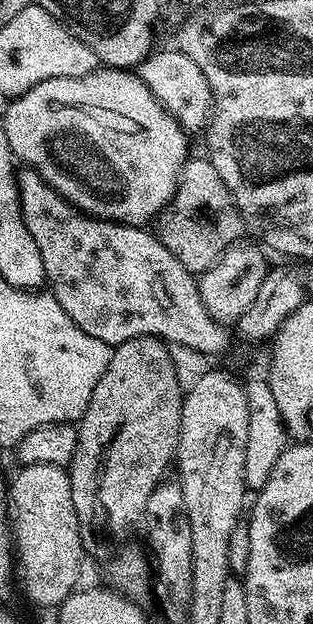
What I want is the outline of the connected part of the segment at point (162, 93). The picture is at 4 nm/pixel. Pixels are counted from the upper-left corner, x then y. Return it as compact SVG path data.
M176 48L152 51L139 64L137 74L160 102L162 109L168 111L183 130L200 131L208 123L208 117L213 110L213 91L199 66L185 53Z

